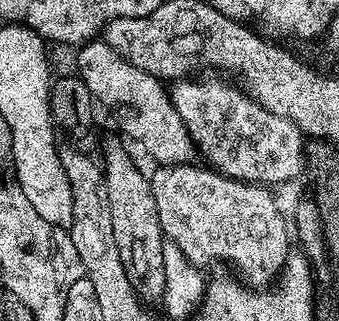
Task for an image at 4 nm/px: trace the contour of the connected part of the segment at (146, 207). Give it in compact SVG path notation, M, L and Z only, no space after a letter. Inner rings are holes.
M117 135L114 136L107 138L106 146L102 150L103 154L106 155L104 171L106 185L108 186L108 206L112 213L112 234L116 234L116 246L120 249L120 262L124 262L124 274L128 274L128 282L132 282L132 290L136 290L136 294L144 302L151 302L150 300L158 302L161 301L166 285L166 279L164 278L164 246L167 241L162 234L160 214L156 214L156 198L152 198L149 175L145 171L142 173L134 165L129 150L124 146L126 144Z

